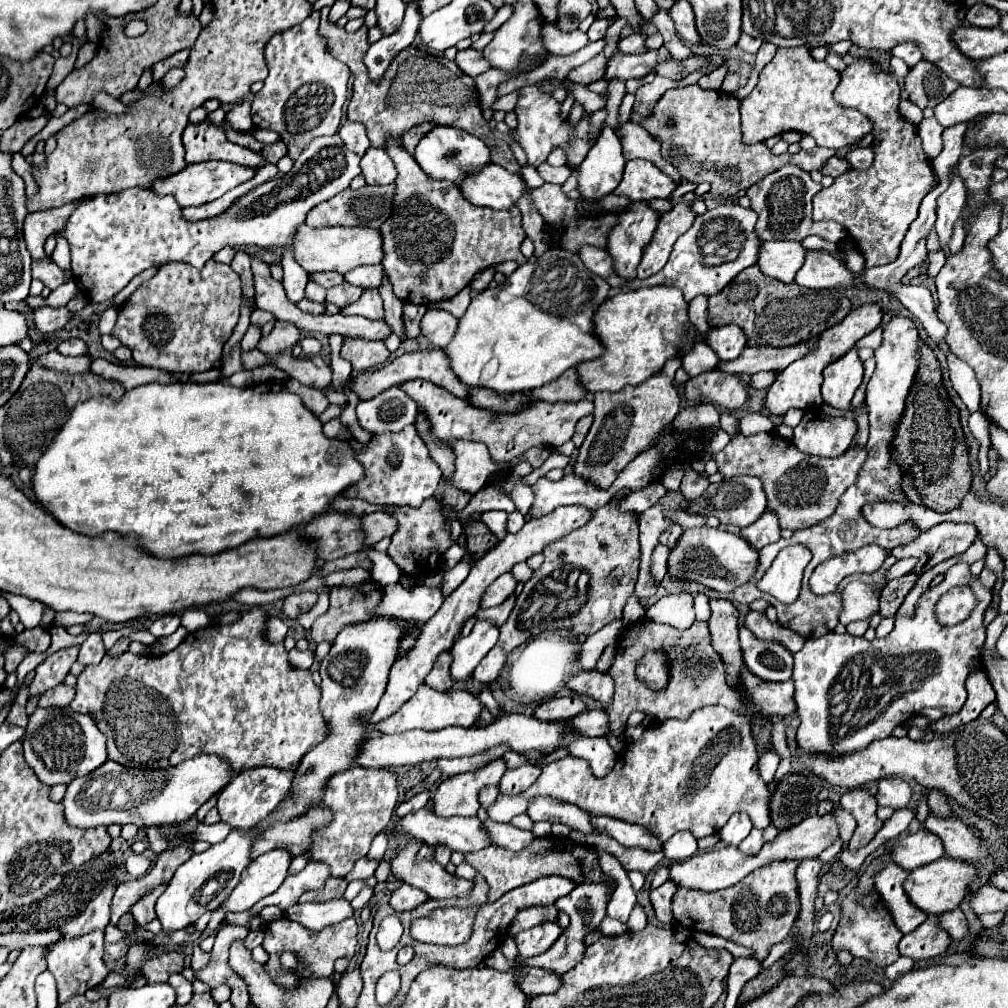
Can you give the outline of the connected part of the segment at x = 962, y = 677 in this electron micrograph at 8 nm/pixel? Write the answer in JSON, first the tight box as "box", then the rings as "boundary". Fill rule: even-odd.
{"box":[794,564,992,754],"boundary":[[[956,564],[946,574],[944,580],[932,588],[928,588],[914,610],[914,616],[896,614],[894,630],[886,638],[876,638],[872,642],[852,636],[852,634],[836,634],[830,632],[822,638],[806,640],[804,648],[794,654],[794,702],[800,718],[800,726],[796,732],[796,742],[808,752],[828,752],[828,754],[844,754],[858,750],[860,746],[868,746],[868,742],[876,738],[886,738],[892,734],[894,726],[904,724],[908,718],[920,714],[922,708],[940,706],[946,714],[954,714],[966,702],[966,676],[974,662],[980,660],[982,644],[986,640],[986,632],[982,626],[984,610],[992,600],[992,594],[980,586],[980,582],[970,582],[970,564]],[[954,586],[970,586],[976,596],[976,608],[972,616],[956,626],[942,626],[936,618],[936,604],[946,588]]]}

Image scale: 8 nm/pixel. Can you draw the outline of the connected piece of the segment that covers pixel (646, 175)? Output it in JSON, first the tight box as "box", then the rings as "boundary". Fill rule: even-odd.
{"box":[612,160,676,202],"boundary":[[[628,160],[622,180],[612,194],[626,196],[630,202],[650,200],[650,198],[668,198],[676,184],[666,178],[652,162],[648,160]]]}

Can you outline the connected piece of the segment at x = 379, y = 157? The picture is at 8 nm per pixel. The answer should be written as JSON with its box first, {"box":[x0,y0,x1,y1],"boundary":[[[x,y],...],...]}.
{"box":[360,146,396,184],"boundary":[[[370,146],[370,150],[362,156],[360,168],[366,184],[392,184],[396,180],[394,162],[388,158],[388,152],[384,148]]]}

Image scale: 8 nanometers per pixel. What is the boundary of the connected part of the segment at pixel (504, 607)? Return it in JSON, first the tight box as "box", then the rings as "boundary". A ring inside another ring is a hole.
{"box":[476,594,516,626],"boundary":[[[512,594],[506,602],[502,602],[500,606],[496,606],[496,608],[480,608],[478,612],[476,612],[476,616],[482,620],[492,620],[492,624],[496,624],[496,626],[502,626],[504,624],[504,620],[510,616],[510,612],[512,612],[512,608],[514,608],[514,602],[516,602],[516,596]]]}

